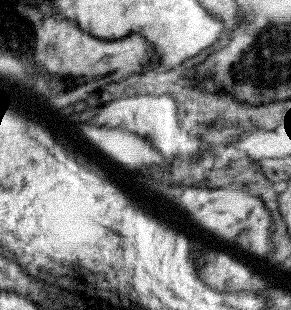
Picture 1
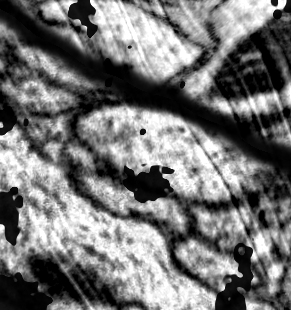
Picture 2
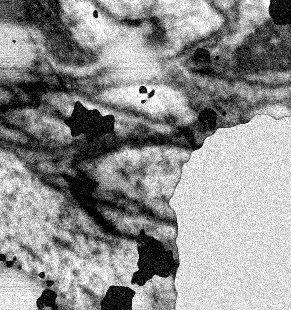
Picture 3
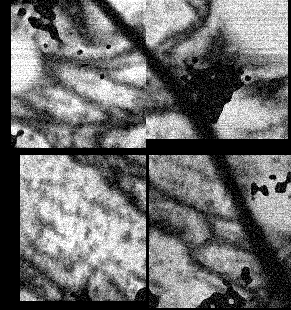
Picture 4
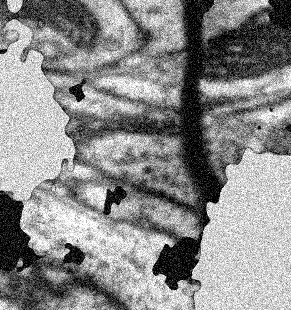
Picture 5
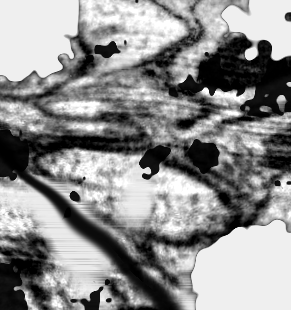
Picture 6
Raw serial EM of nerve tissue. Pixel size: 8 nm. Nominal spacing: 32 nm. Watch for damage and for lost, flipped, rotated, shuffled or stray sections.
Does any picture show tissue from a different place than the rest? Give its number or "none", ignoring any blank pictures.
none

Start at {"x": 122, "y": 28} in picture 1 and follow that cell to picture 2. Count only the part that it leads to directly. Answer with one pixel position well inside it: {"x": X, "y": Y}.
{"x": 149, "y": 51}

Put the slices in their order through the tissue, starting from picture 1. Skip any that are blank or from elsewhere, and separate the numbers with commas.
1, 3, 4, 2, 5, 6

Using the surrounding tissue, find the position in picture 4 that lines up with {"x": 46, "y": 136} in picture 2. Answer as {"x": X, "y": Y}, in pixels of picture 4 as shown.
{"x": 65, "y": 141}

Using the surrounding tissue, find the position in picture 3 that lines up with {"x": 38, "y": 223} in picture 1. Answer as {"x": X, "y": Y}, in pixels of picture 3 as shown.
{"x": 21, "y": 245}

